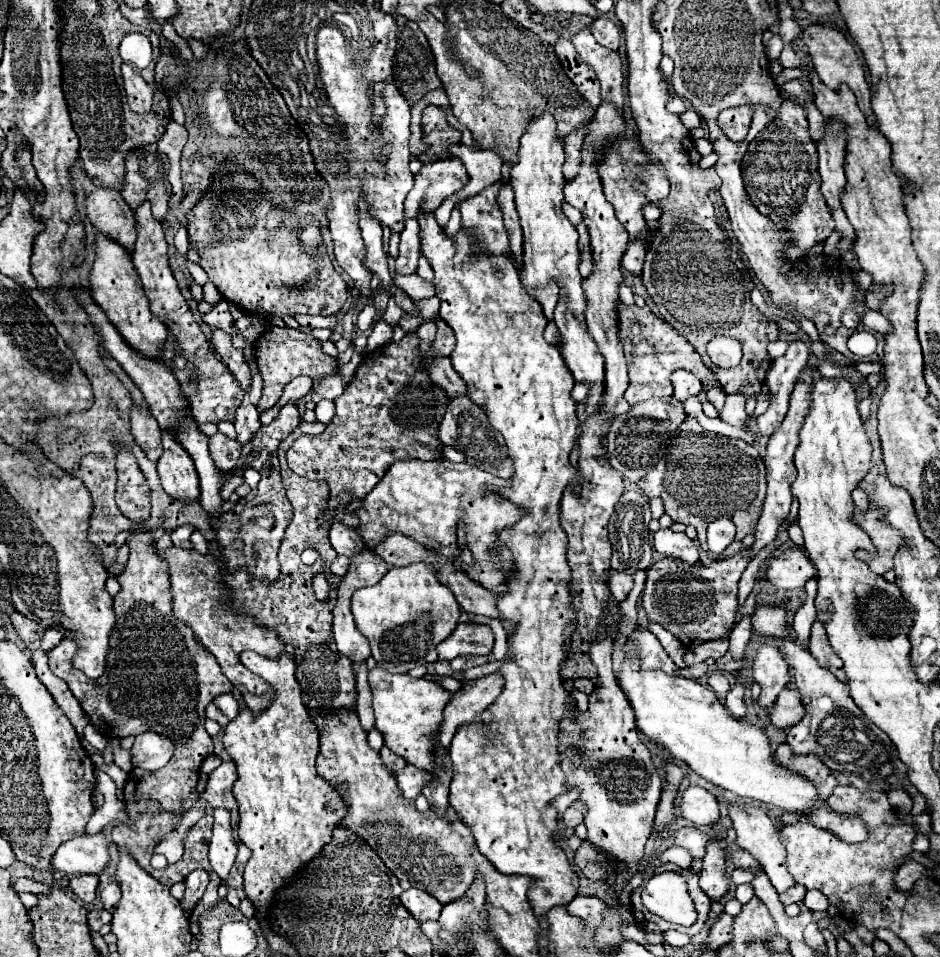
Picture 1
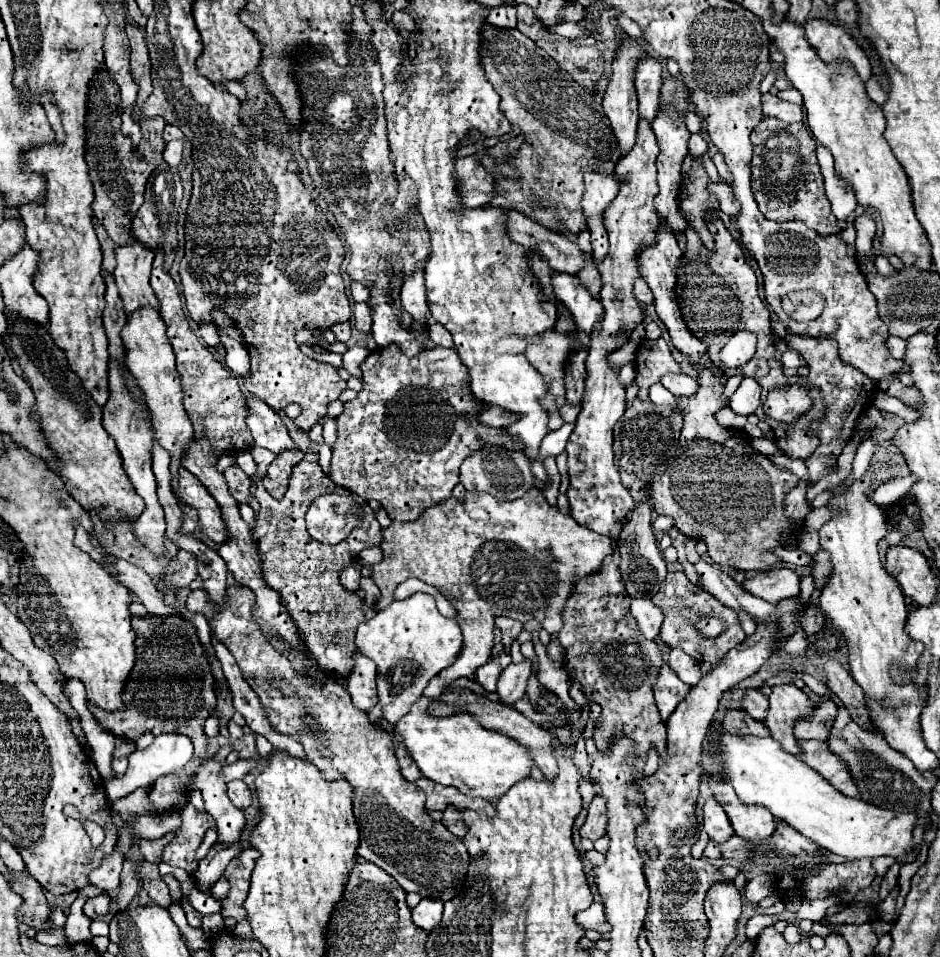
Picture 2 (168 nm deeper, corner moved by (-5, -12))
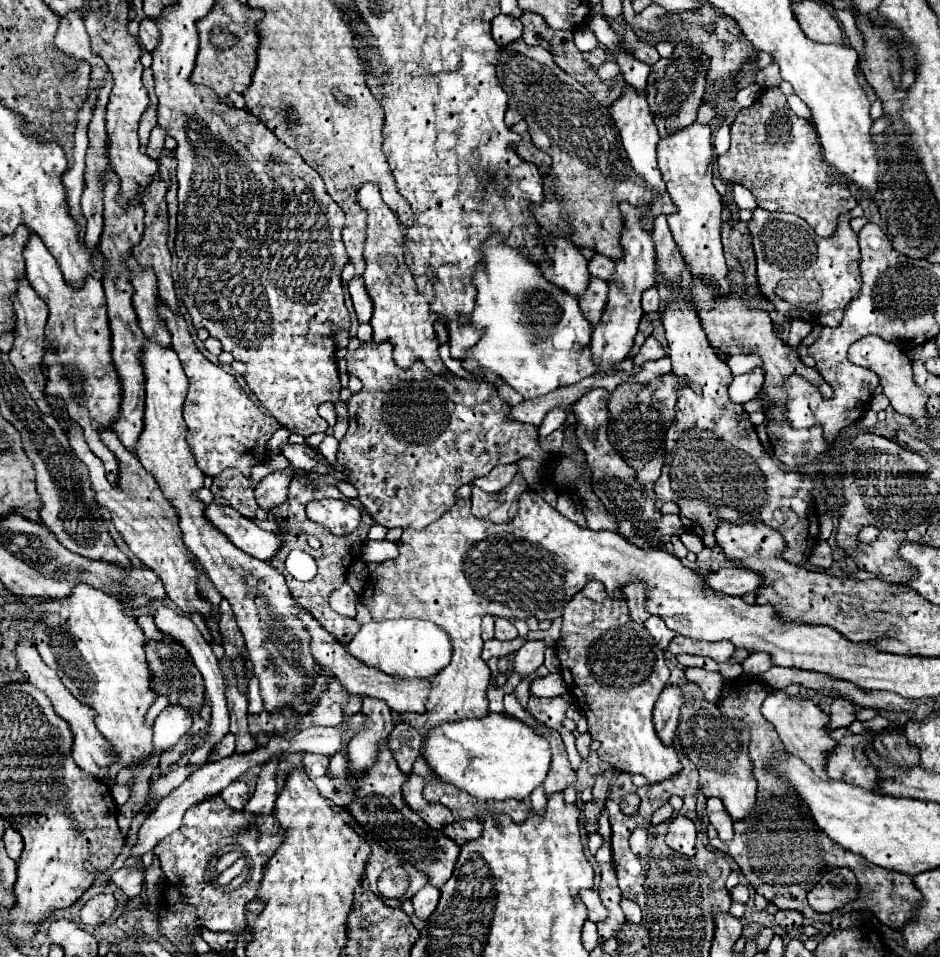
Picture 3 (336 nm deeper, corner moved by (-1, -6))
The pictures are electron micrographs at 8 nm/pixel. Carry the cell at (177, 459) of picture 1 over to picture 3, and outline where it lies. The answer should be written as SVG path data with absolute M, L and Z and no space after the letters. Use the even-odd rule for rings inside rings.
M211 502L205 512L207 520L217 526L239 550L251 554L253 558L259 560L271 560L279 548L281 548L281 538L273 532L267 532L259 528L255 522L245 520L237 510L231 506L219 506Z

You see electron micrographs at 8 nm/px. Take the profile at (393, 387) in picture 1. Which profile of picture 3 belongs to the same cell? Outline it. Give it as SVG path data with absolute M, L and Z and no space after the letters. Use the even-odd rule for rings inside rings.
M365 342L361 344L355 352L349 352L347 354L347 370L349 374L355 374L361 382L363 382L363 390L353 394L351 402L349 402L349 430L345 434L345 440L341 440L341 446L339 446L339 452L337 452L337 462L343 466L343 468L349 468L351 470L351 476L349 476L349 482L357 488L359 492L359 502L365 506L365 510L373 516L373 520L385 528L425 528L429 526L431 522L435 522L437 518L441 518L441 514L445 514L453 504L455 500L459 498L457 496L457 490L459 486L463 484L471 484L473 478L479 478L479 476L485 476L489 470L493 470L495 466L499 464L515 464L519 462L521 458L531 458L535 462L545 462L547 454L541 450L539 446L539 440L537 440L537 428L533 424L521 424L521 422L513 422L509 418L509 406L499 398L497 390L493 384L489 382L467 382L463 378L457 378L457 376L449 376L449 378L443 378L443 376L433 376L421 362L415 362L409 370L401 370L397 364L395 364L392 358L393 346L388 342L377 344L377 342Z

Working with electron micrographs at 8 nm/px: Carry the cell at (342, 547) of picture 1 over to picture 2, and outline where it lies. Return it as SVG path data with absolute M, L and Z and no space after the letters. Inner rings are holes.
M351 562L347 564L343 570L341 570L341 584L349 590L349 592L355 592L359 588L359 580L361 580L361 572L359 572L359 564L357 562Z

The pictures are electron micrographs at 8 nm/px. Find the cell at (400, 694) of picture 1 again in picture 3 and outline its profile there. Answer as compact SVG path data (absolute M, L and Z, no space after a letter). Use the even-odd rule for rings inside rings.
M489 714L481 720L461 720L433 728L425 738L423 756L441 780L467 790L475 798L523 800L545 782L551 746L547 738L533 732L533 728L515 716Z

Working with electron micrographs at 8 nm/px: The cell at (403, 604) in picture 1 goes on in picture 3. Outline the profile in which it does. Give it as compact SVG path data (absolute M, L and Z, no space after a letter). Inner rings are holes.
M389 620L389 622L369 622L363 624L355 638L347 644L351 656L361 660L367 666L383 670L385 674L401 676L401 678L425 678L431 680L437 672L441 672L451 662L451 642L449 636L427 620Z

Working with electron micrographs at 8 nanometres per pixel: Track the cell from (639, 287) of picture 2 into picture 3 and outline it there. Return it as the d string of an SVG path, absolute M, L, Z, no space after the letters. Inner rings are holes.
M649 288L643 292L643 298L641 298L641 306L645 312L657 312L659 310L659 294L655 288Z

